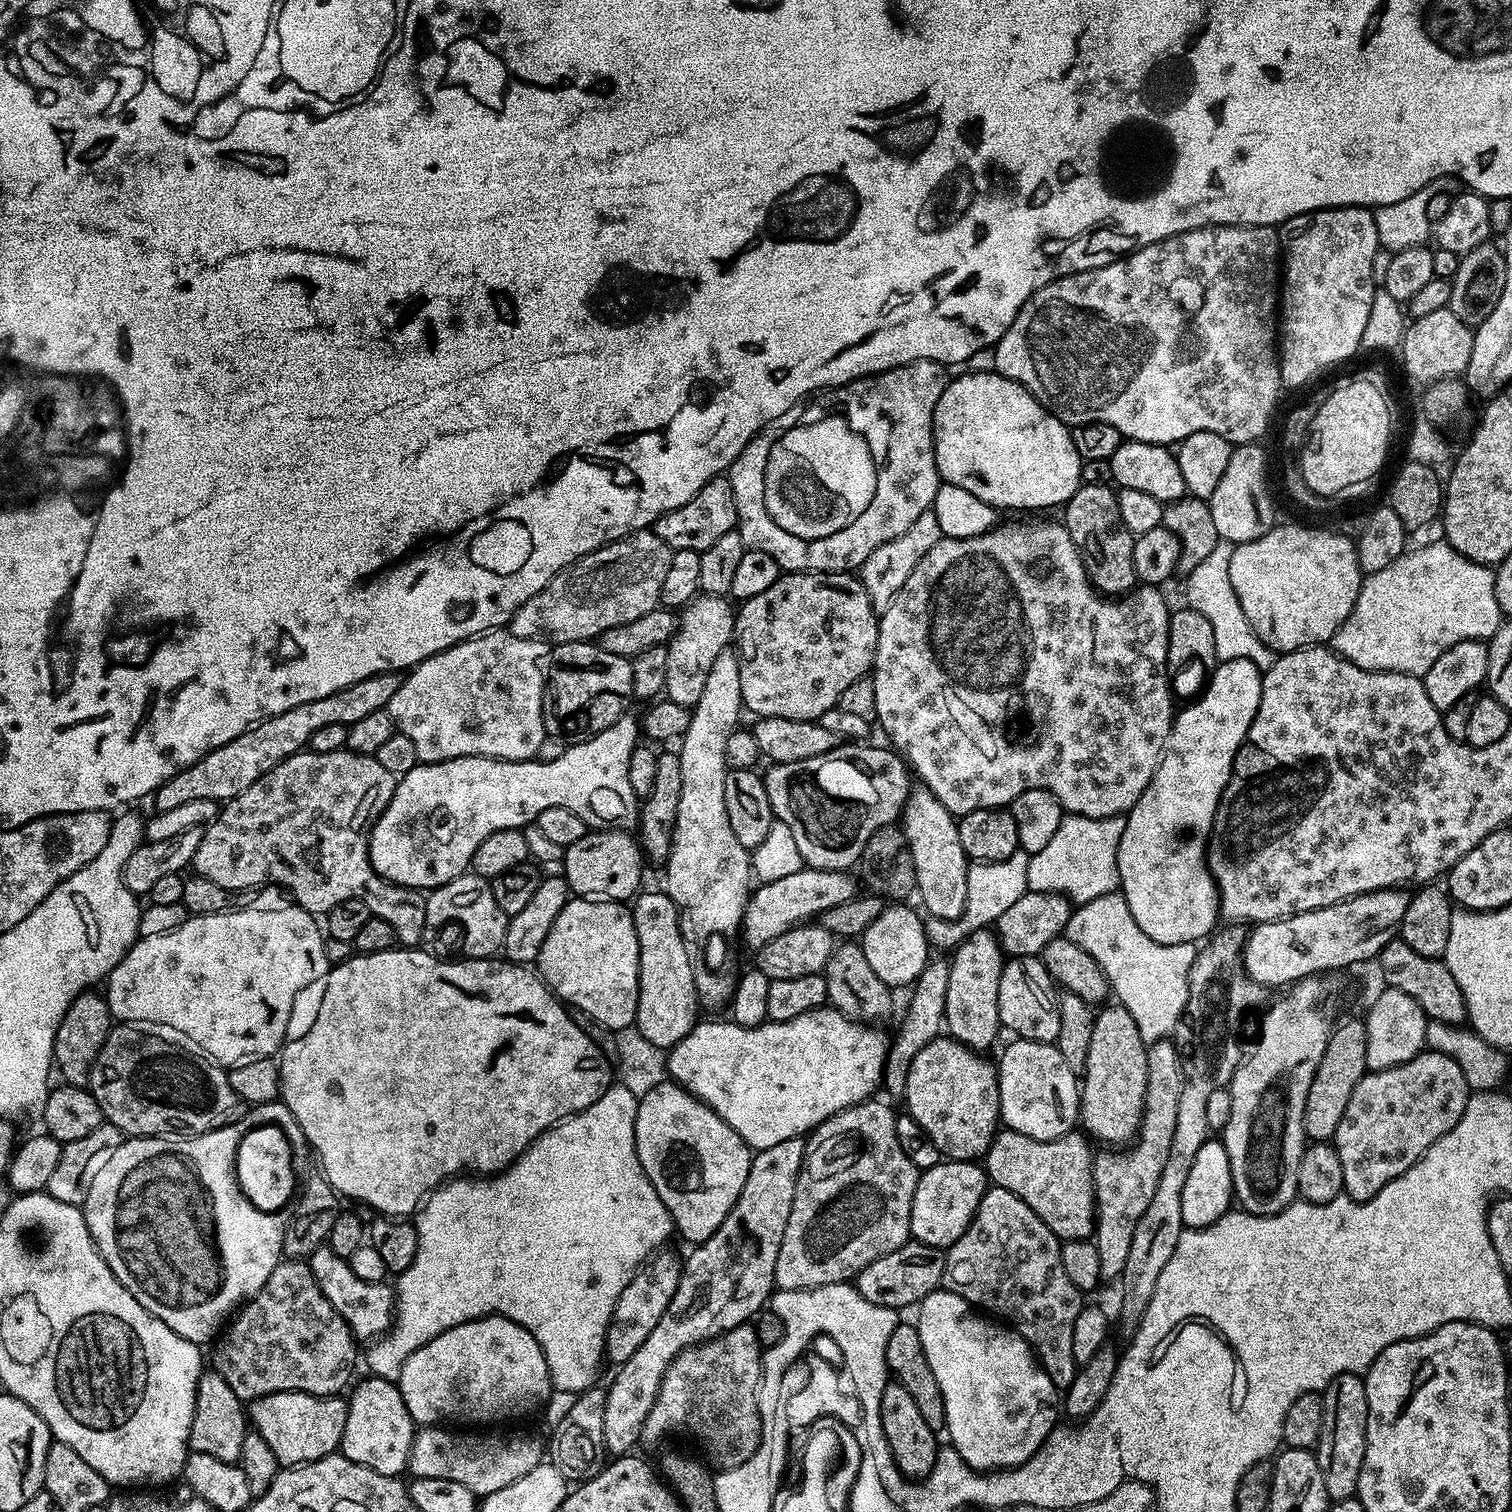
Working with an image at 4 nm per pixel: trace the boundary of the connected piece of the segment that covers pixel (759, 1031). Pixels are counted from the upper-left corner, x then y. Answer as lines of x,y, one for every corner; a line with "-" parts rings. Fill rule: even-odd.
831,1006
815,1008
806,1014
798,1014
798,1018
790,1018
786,1022
778,1022
777,1024
765,1022
756,1028
743,1028
731,1022
725,1022
725,1024
700,1022
690,1030
690,1034
686,1034
686,1038
682,1038
682,1042
678,1042
667,1053
667,1075
680,1087
685,1088
691,1096
696,1096
702,1103
710,1105
748,1143
749,1148
759,1150
766,1146
775,1146
778,1142
786,1142
786,1138
811,1133
821,1122
829,1120
831,1116
845,1112
846,1109
854,1107
855,1104
865,1103
875,1093
872,1091
876,1087
877,1089
881,1087
890,1040
888,1036
884,1037
876,1028
879,1027
869,1026
859,1020
852,1020

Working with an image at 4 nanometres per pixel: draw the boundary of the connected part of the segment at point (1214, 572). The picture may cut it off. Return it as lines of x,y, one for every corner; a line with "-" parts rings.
1221,539
1214,546
1214,550
1210,550
1210,555
1192,572
1187,573
1186,604
1187,607
1198,610
1198,614
1202,614
1202,618
1207,618
1210,622
1214,630
1214,650
1217,661
1246,658
1246,662
1254,662
1254,666
1259,668
1261,673
1266,673
1270,670
1270,666
1274,666
1277,653
1267,648
1258,638
1258,634
1254,634
1246,614
1242,614
1242,602
1238,594
1234,594
1234,586
1230,586
1230,558
1233,547
1230,541

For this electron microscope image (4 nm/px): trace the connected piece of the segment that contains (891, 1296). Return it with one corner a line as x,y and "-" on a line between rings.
909,1242
898,1250
870,1262
854,1277
854,1287
866,1302
874,1302
874,1306
886,1306
903,1310
919,1305
929,1294
941,1287
944,1278
945,1253
934,1246

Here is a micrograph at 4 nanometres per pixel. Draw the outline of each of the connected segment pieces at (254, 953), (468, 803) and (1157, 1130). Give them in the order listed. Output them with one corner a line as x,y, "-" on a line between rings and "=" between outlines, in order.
263,906
259,908
242,908
210,914
209,916
192,916
182,926
178,926
178,930
174,930
170,934
145,936
137,939
136,943
129,948
128,953
114,966
111,974
106,977
108,1011
120,1022
135,1022
140,1026
148,1026
144,1024
161,1024
164,1028
173,1028
174,1031
181,1032
189,1040
189,1042
187,1041
189,1045
197,1044
197,1046
192,1046
195,1046
205,1057
211,1058
221,1066
231,1066
257,1058
275,1057
289,1035
289,1033
287,1034
288,1023
292,1020
292,1007
296,1004
296,995
303,988
314,983
315,980
317,982
323,981
330,971
328,952
324,949
326,936
321,925
320,928
316,925
316,920
317,917
313,913
299,906
289,906
278,910
266,910
=
625,714
616,719
616,723
610,725
606,730
588,737
586,740
572,742
567,745
562,754
562,758
553,760
541,760
533,758
531,760
490,760
487,756
459,756
453,760
443,760
440,764
417,764
414,770
410,770
405,776
399,777
396,782
396,789
392,795
392,800
386,806
386,810
376,819
376,825
368,837
368,857
374,866
374,870
382,878
386,878
392,884
400,884
403,888
415,888
417,890
431,890
441,888
446,882
454,878
465,875
469,871
474,850
490,838
492,832
506,830
507,828
527,829
550,806
566,806
566,810
574,810
582,822
588,824
592,830
632,830
638,824
638,798
630,786
630,754
638,747
638,740
642,732
642,724
639,719
636,720
632,714
=
1171,1039
1157,1040
1148,1045
1146,1058
1146,1102
1140,1130
1125,1156
1095,1157
1092,1165
1092,1181
1096,1191
1096,1231
1094,1243
1098,1258
1102,1261
1102,1277
1115,1281
1124,1275
1126,1258
1130,1258
1130,1238
1134,1238
1134,1226
1138,1218
1146,1214
1154,1190
1158,1190
1158,1178
1170,1158
1170,1141
1174,1138
1174,1125
1178,1122
1178,1094
1182,1094
1182,1070
1180,1053

